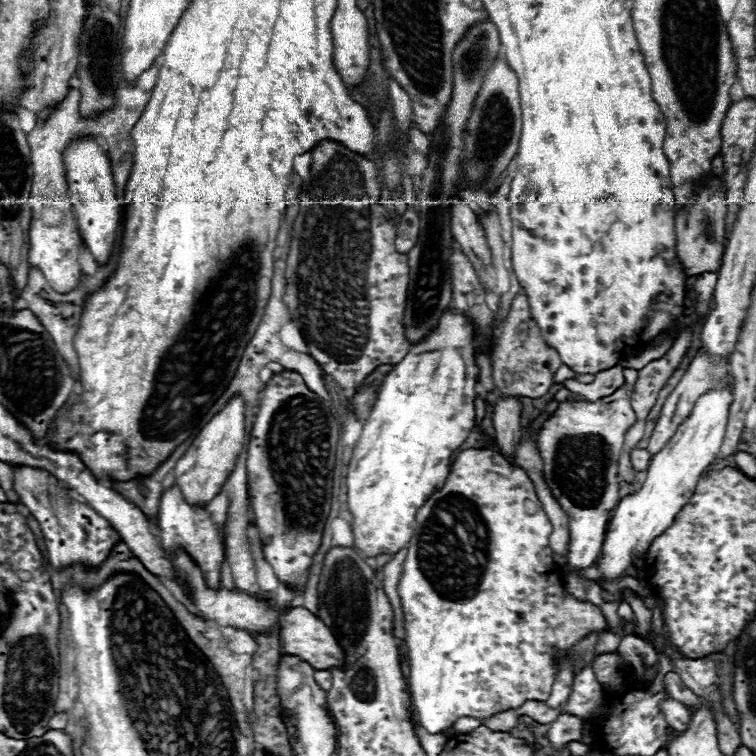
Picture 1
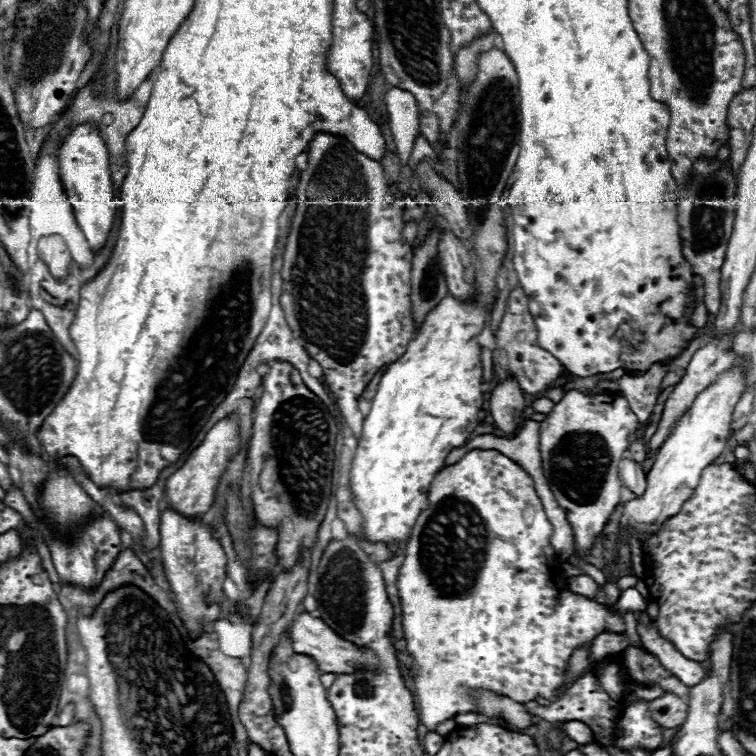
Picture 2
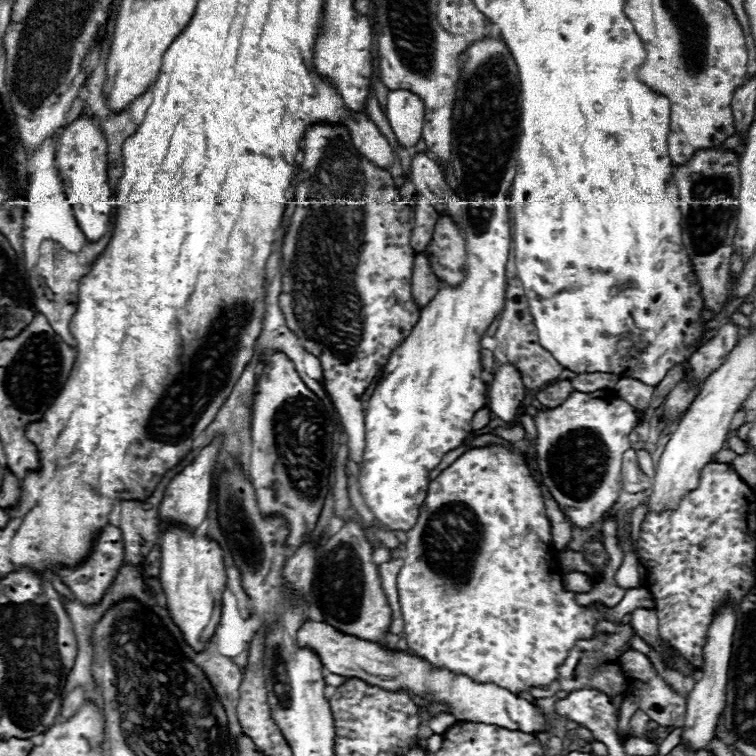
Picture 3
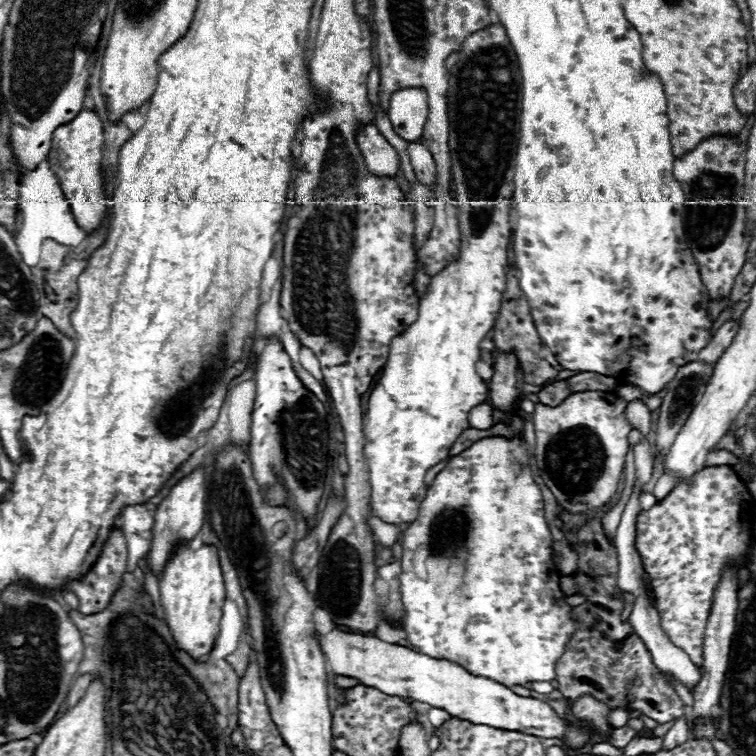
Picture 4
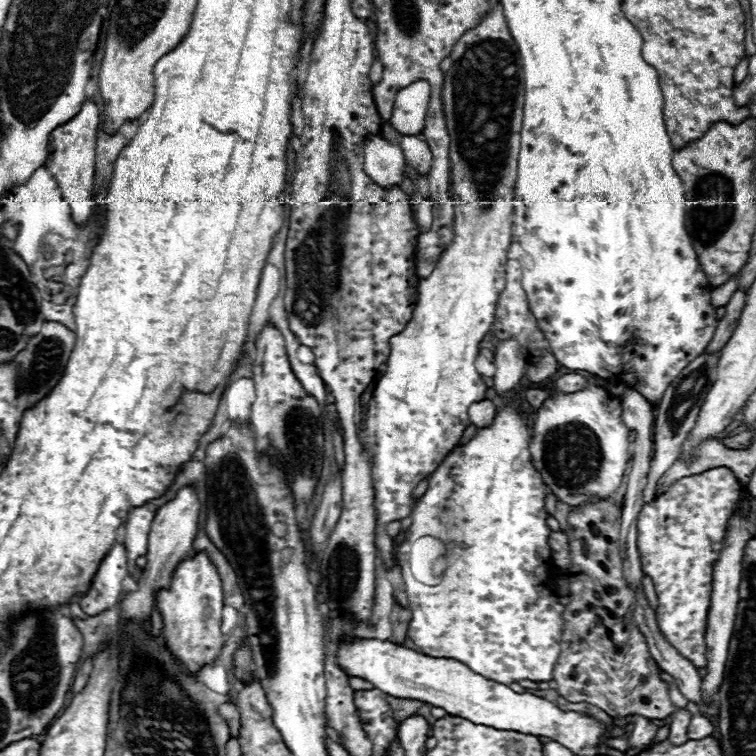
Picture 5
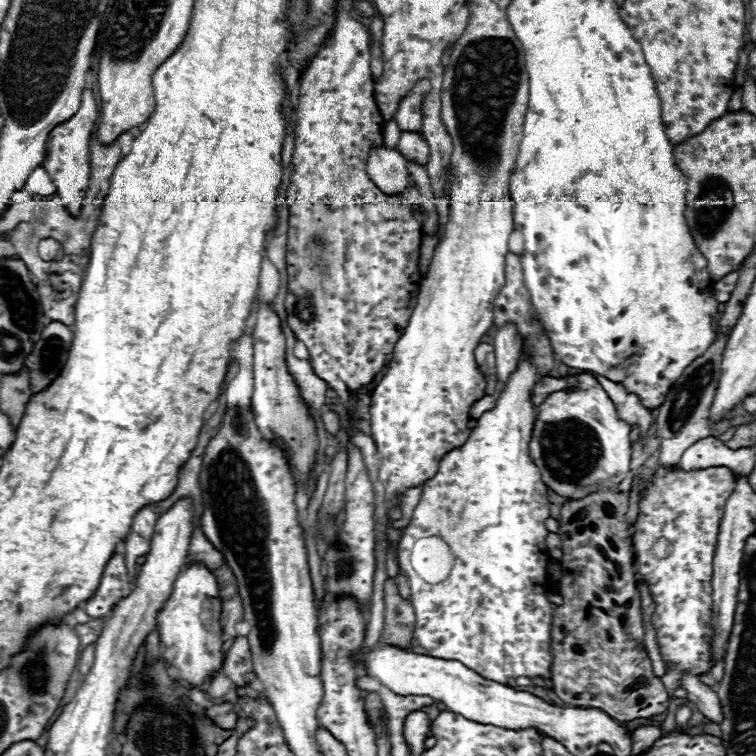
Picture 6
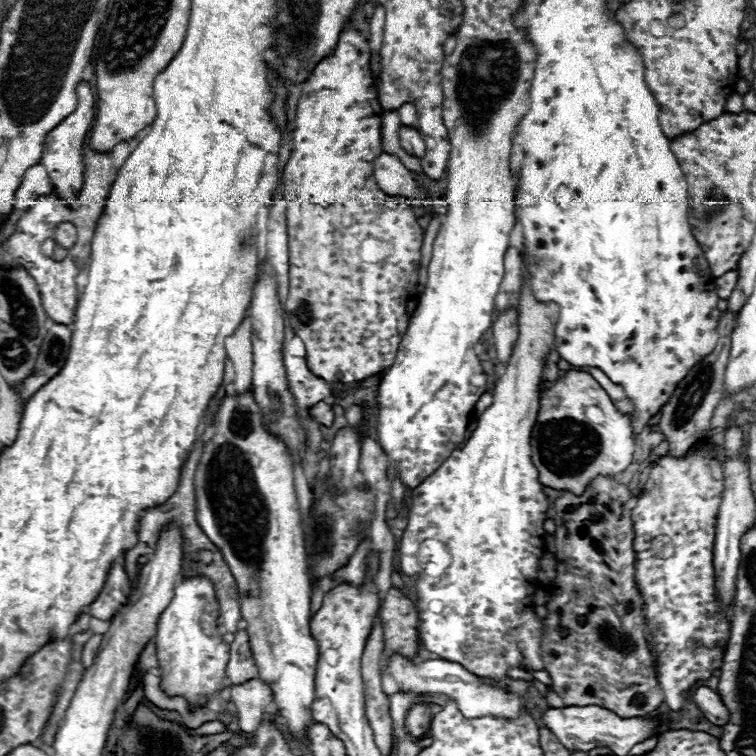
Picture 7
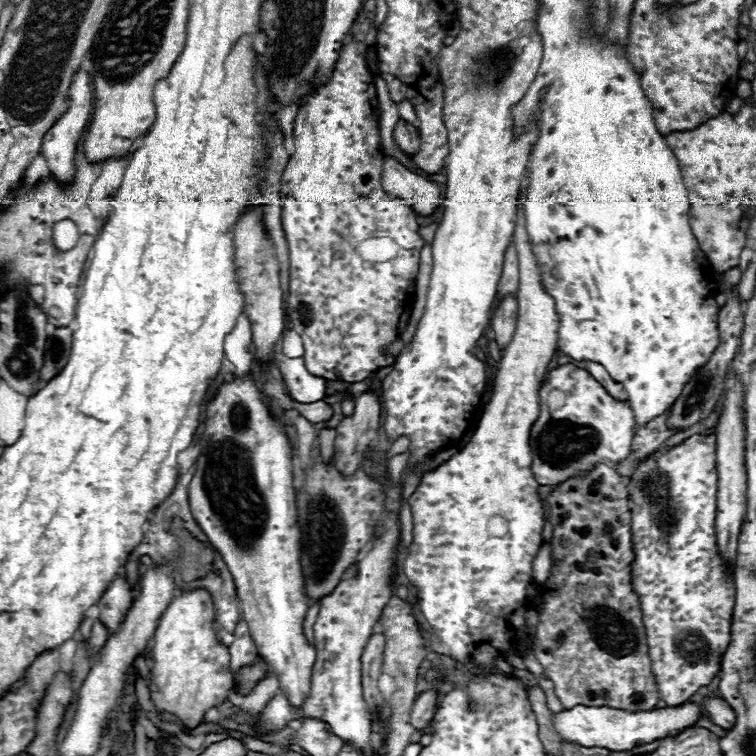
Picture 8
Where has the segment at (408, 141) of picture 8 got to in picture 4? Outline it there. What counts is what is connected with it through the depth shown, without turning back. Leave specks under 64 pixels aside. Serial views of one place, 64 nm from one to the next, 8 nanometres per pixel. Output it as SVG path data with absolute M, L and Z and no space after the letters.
M408 142L406 152L410 156L416 178L426 186L428 192L432 192L432 182L436 178L436 164L430 150L422 142Z

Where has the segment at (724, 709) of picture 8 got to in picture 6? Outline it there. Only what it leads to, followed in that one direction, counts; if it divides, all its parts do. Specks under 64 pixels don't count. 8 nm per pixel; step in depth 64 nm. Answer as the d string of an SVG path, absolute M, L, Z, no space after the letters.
M682 676L682 688L688 692L688 700L696 704L696 708L710 720L710 722L716 722L720 724L724 720L724 714L722 714L722 706L720 706L720 700L716 696L716 692L702 684L696 676Z

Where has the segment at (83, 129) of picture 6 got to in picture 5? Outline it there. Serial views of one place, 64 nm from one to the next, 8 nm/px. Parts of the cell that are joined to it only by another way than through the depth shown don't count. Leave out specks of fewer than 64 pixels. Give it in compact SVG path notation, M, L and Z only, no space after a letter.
M84 100L80 112L58 126L50 134L50 154L46 158L48 172L56 178L58 190L72 210L72 220L84 224L92 214L92 184L94 184L94 164L96 164L96 136L100 128L100 112L92 100Z

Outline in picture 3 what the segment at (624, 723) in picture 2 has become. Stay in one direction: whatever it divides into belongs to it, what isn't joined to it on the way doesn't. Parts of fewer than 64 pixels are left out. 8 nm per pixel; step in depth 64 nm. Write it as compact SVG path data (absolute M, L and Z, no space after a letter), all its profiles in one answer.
M638 710L638 712L632 716L632 720L630 720L630 728L634 730L632 736L642 736L642 734L644 734L644 726L646 726L648 720L650 720L650 718L648 718L642 710Z

